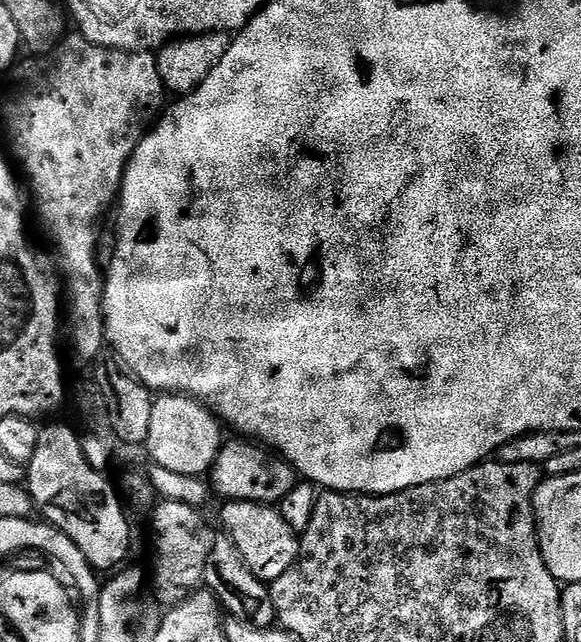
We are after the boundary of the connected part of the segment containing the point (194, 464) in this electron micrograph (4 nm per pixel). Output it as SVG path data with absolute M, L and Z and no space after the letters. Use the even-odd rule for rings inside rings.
M160 394L153 399L150 410L150 434L146 451L152 455L152 464L166 466L177 474L203 477L216 461L222 447L221 421L216 419L207 404L187 394Z

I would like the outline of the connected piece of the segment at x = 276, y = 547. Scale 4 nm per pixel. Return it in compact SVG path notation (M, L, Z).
M230 500L223 505L220 520L224 523L223 535L228 536L242 554L242 562L254 574L254 578L271 582L282 578L290 566L300 557L300 536L288 525L288 520L279 511L279 507L258 502L242 502Z

